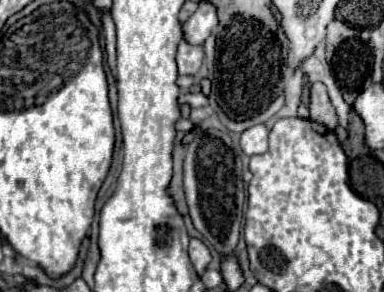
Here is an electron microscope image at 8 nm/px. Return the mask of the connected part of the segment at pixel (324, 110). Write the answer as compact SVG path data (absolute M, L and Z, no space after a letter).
M319 84L317 102L311 102L309 110L311 110L311 120L313 122L319 122L319 124L327 126L329 130L333 130L337 126L337 114L335 114L335 108L331 106L331 102L329 102L327 88L323 84Z

